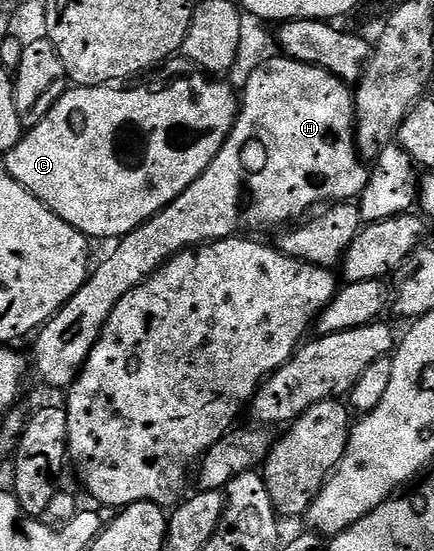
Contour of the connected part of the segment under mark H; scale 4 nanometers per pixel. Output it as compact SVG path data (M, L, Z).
M275 57L268 60L266 64L260 65L260 67L252 73L252 77L249 77L246 87L241 89L240 106L238 115L234 118L234 128L232 128L230 135L224 141L220 153L216 153L212 165L208 165L208 169L204 169L204 173L201 177L192 185L188 185L188 189L184 189L184 193L180 193L180 197L176 197L172 200L163 211L153 215L147 223L141 223L132 233L123 235L121 239L117 240L115 247L118 248L116 248L99 267L97 264L97 266L91 270L86 284L80 288L60 310L58 310L57 315L55 315L53 319L42 324L36 335L38 340L34 343L34 367L38 370L39 377L50 387L62 387L61 389L69 388L70 384L73 383L81 373L83 365L86 364L86 358L92 353L92 349L96 345L96 341L102 332L102 327L108 321L112 309L116 309L118 302L122 300L129 291L136 289L143 281L150 278L155 271L159 271L172 256L179 255L182 251L197 249L204 243L213 243L216 239L233 239L239 233L262 231L265 227L278 227L277 229L282 229L287 225L293 224L295 221L301 220L303 217L309 216L311 212L321 208L323 205L333 205L343 201L357 200L358 196L362 194L362 190L369 176L370 173L367 164L360 158L358 148L354 145L354 96L351 88L343 83L342 80L337 79L335 75L330 75L319 67L313 67L307 63L301 63L295 59L288 59L285 57Z

